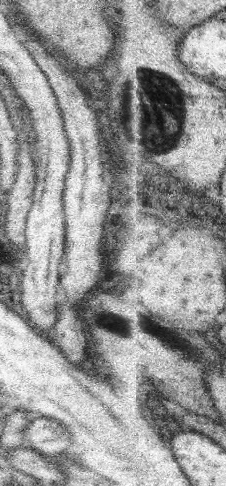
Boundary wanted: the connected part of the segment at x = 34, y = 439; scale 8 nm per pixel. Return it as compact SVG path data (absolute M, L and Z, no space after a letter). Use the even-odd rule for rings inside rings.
M32 416L23 430L21 446L42 456L62 454L68 448L68 432L53 420Z

